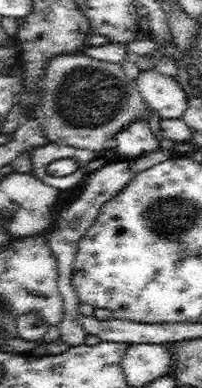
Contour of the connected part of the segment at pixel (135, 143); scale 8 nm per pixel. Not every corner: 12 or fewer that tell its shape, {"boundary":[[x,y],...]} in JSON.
{"boundary":[[146,119],[118,135],[116,149],[136,159],[160,150]]}

